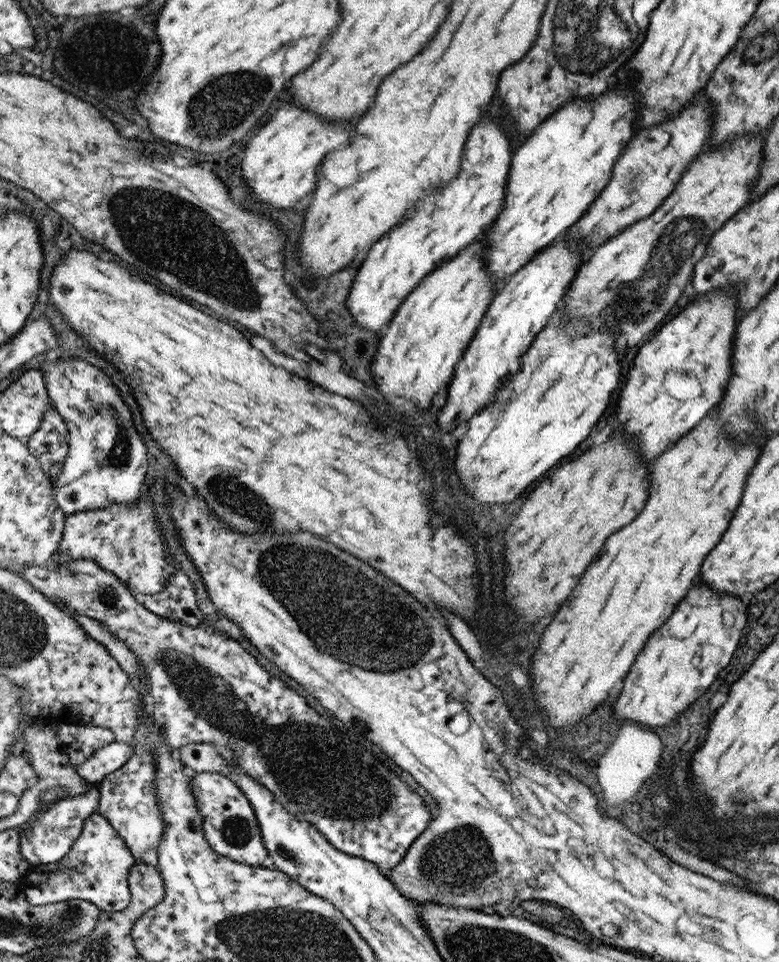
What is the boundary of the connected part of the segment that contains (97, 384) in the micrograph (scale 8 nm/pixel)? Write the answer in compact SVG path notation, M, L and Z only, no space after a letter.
M52 354L48 359L44 360L40 370L45 373L50 401L55 403L53 408L61 413L67 425L66 429L69 430L68 455L66 455L66 459L64 459L64 463L62 463L62 469L60 469L61 476L56 479L56 484L54 484L57 504L65 511L66 515L84 510L100 509L106 507L108 504L122 504L123 506L135 504L141 494L144 494L146 491L144 480L146 474L148 474L148 447L146 447L146 442L142 440L142 434L140 434L140 432L136 430L136 426L134 426L134 414L132 414L132 410L130 410L128 404L126 404L122 396L120 396L120 390L112 383L110 376L106 374L106 370L104 370L104 368L92 366L92 364L88 364L88 362L82 360L74 360L74 358L69 358L69 360L58 360L58 358L54 357Z

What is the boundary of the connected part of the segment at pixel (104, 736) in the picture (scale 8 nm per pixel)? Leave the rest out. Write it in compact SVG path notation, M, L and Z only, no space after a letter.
M66 723L57 726L56 737L74 768L86 762L98 749L115 741L114 733L102 727Z

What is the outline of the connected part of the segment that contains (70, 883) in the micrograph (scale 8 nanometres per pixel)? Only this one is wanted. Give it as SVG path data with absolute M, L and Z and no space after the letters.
M96 812L86 818L82 835L78 836L65 859L46 865L32 865L21 885L27 890L28 903L33 906L64 900L88 900L100 911L120 912L131 904L129 876L134 864L133 852L114 824Z

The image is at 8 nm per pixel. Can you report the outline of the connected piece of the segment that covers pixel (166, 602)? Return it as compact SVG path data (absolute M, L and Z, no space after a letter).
M175 573L170 576L168 584L162 592L151 594L145 599L150 611L184 623L186 625L200 625L202 616L200 607L196 603L196 587L192 579L184 573Z

